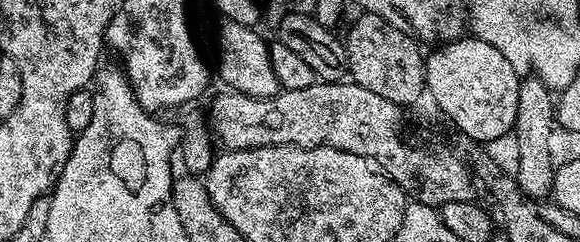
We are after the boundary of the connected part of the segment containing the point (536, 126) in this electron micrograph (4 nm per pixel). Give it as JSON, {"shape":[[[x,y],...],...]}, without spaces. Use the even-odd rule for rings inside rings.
{"shape":[[[534,76],[521,78],[519,88],[519,108],[515,112],[515,124],[511,131],[517,137],[517,170],[515,177],[518,188],[526,199],[545,200],[553,192],[553,130],[555,126],[555,94],[545,86],[545,82]]]}

